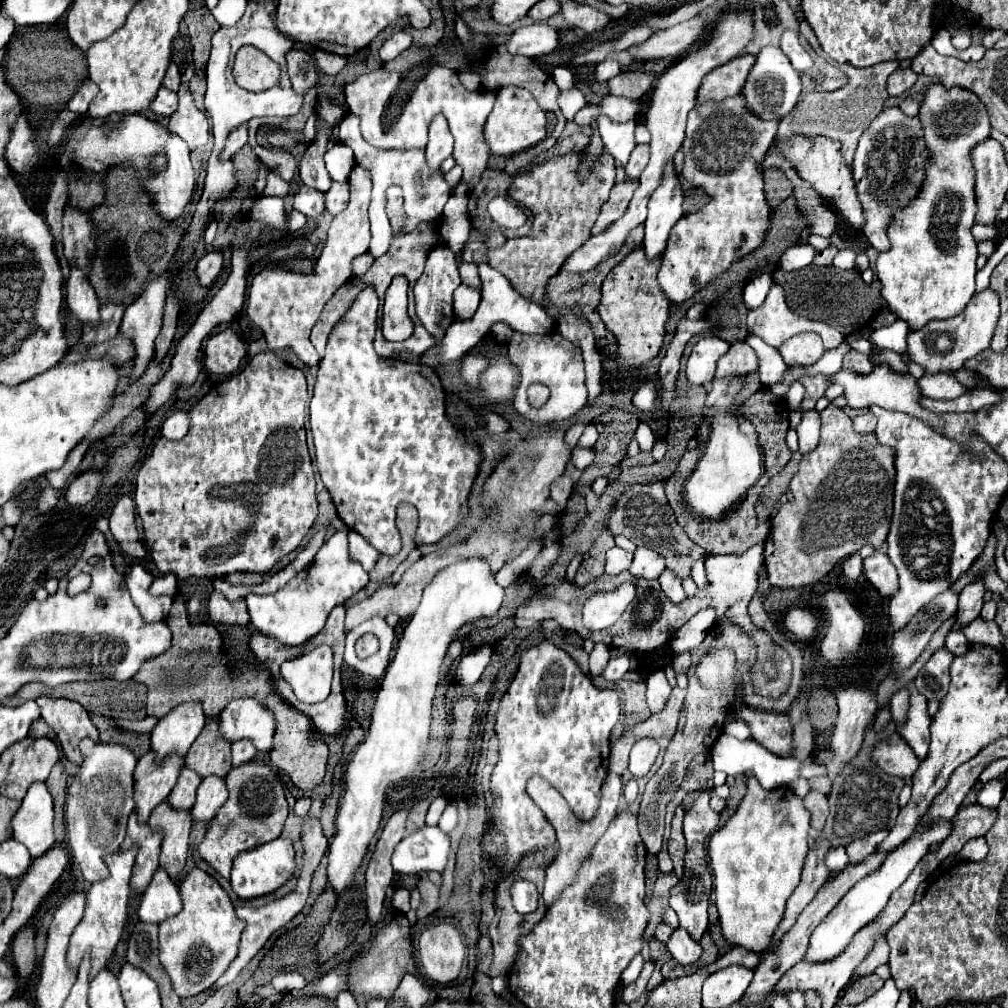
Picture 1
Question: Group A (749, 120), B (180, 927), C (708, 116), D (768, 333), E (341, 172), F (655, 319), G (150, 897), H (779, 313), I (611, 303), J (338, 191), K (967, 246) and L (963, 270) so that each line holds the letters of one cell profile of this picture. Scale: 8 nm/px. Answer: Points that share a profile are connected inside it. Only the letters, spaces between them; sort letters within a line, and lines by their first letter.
A C
B
D H
E
F I
G
J
K L

